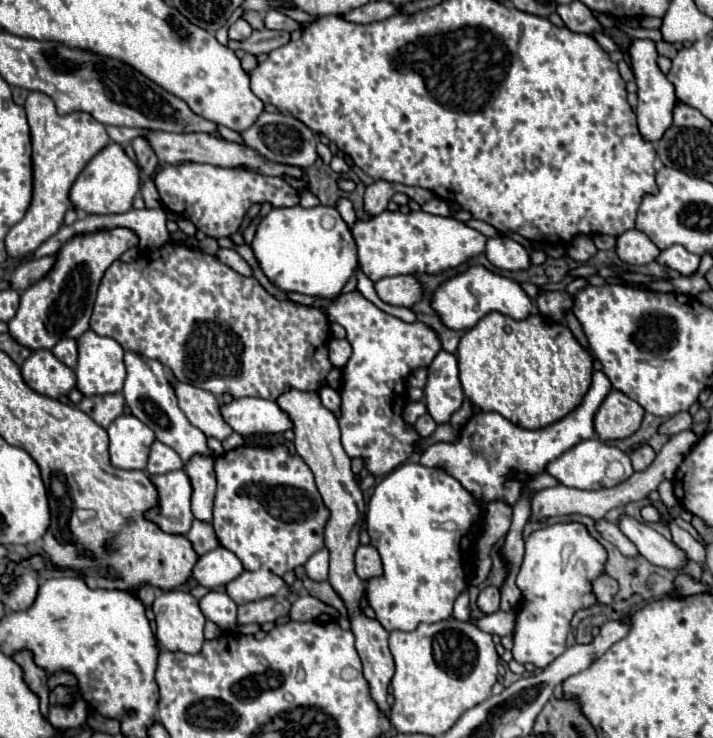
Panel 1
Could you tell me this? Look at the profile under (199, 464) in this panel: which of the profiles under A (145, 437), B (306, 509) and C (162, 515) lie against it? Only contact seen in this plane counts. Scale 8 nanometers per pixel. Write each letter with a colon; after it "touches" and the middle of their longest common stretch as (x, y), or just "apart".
A: apart
B: touches (214, 490)
C: touches (191, 493)

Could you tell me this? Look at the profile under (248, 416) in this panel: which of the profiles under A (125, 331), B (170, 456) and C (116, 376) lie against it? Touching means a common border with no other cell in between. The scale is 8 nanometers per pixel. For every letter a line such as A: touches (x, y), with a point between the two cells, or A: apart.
A: touches (255, 396)
B: apart
C: apart

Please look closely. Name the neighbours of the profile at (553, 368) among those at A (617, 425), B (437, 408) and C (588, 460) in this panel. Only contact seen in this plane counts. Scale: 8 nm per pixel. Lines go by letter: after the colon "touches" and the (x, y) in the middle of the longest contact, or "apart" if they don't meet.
A: apart
B: touches (459, 377)
C: apart

